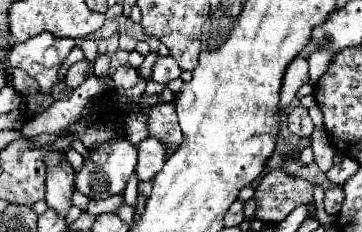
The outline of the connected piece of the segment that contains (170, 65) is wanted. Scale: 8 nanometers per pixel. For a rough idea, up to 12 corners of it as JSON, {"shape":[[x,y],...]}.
{"shape":[[171,55],[159,57],[153,65],[157,83],[167,85],[181,75]]}

